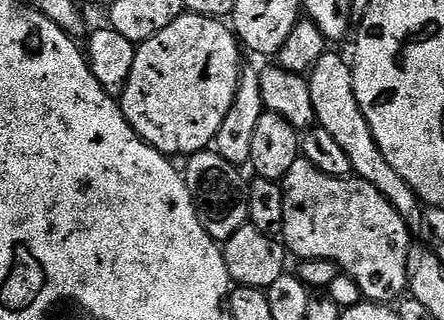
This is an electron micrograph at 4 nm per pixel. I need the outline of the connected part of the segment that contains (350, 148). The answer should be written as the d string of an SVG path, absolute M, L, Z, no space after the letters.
M328 51L308 75L309 92L315 120L331 137L338 142L340 148L348 155L352 173L366 183L373 185L400 213L411 236L418 237L426 229L426 213L421 200L402 177L389 165L387 158L380 153L375 137L371 132L367 119L356 101L354 89L354 72L351 64L334 51Z

